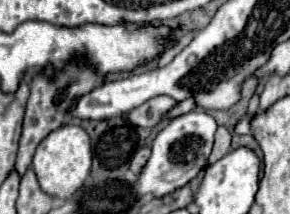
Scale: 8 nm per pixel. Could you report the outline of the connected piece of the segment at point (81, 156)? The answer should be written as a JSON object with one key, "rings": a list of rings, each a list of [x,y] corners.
{"rings":[[[62,125],[46,135],[34,155],[34,171],[40,187],[52,197],[72,197],[86,181],[92,165],[90,137],[80,125]]]}

